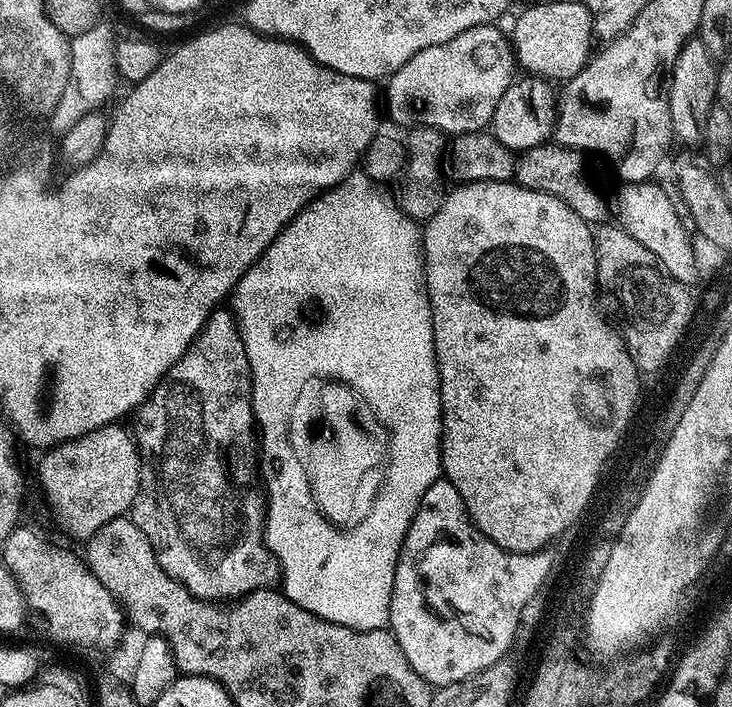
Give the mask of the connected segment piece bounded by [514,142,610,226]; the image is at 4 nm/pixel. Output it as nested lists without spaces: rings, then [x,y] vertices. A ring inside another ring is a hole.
[[[555,142],[540,144],[519,153],[515,183],[524,188],[536,188],[546,194],[554,194],[562,202],[566,202],[576,214],[582,217],[590,226],[599,226],[609,219],[610,204],[604,201],[604,196],[592,185],[588,172],[584,169],[585,153],[576,148],[567,148]]]

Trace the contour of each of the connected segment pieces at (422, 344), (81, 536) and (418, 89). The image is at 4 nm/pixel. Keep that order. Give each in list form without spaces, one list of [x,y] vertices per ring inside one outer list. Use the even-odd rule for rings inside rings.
[[[357,170],[340,184],[321,192],[276,235],[274,242],[270,242],[267,250],[244,271],[244,276],[230,293],[230,301],[232,300],[230,312],[238,329],[239,340],[244,344],[248,368],[252,371],[252,415],[255,427],[258,429],[258,476],[266,493],[264,540],[280,564],[282,591],[290,602],[302,606],[302,610],[310,610],[310,614],[318,618],[326,618],[330,622],[354,630],[374,630],[388,624],[388,607],[394,586],[396,559],[406,538],[406,530],[410,530],[410,522],[422,502],[422,494],[426,494],[426,490],[430,490],[433,482],[442,476],[440,389],[436,375],[432,307],[428,297],[428,287],[424,281],[422,228],[417,221],[410,219],[400,209],[397,197],[393,193],[391,196],[388,191],[385,185],[369,178],[363,170]],[[308,372],[320,372],[320,376],[340,376],[340,380],[356,384],[356,388],[364,392],[364,400],[368,400],[372,408],[380,408],[380,420],[384,420],[388,428],[392,428],[392,468],[388,468],[388,484],[384,484],[384,496],[380,496],[380,488],[372,488],[372,500],[368,500],[368,508],[364,508],[364,516],[360,516],[360,520],[349,520],[349,523],[345,523],[344,520],[332,520],[332,516],[324,512],[324,504],[317,503],[314,499],[304,472],[300,472],[300,464],[296,464],[296,460],[292,460],[292,452],[288,452],[288,436],[284,436],[284,420],[288,420],[288,404],[292,404],[292,396],[296,396],[296,388],[304,384],[304,376],[308,376]]]
[[[119,423],[108,424],[90,434],[56,444],[41,455],[44,457],[40,460],[40,488],[44,491],[44,500],[57,526],[79,542],[87,542],[106,522],[125,515],[131,509],[140,486],[140,457],[133,435],[120,427]]]
[[[495,23],[479,24],[470,30],[462,30],[462,34],[458,34],[458,38],[450,38],[450,42],[438,42],[438,46],[426,46],[426,50],[418,50],[418,54],[414,54],[414,58],[410,58],[410,62],[406,62],[406,66],[402,66],[394,75],[389,76],[386,81],[386,87],[388,87],[388,108],[386,104],[386,112],[387,115],[388,112],[392,115],[393,122],[404,124],[403,126],[437,128],[437,130],[445,134],[479,132],[487,129],[491,125],[492,115],[498,106],[498,102],[502,102],[502,94],[506,94],[508,87],[514,83],[514,77],[517,75],[515,72],[518,72],[516,53],[512,50],[512,41],[505,33],[503,36],[496,27],[497,25]]]

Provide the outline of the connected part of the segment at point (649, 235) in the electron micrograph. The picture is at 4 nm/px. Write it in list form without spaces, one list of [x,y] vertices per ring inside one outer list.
[[[643,180],[637,184],[624,184],[621,187],[621,192],[616,196],[616,204],[614,200],[615,211],[616,208],[620,211],[618,223],[626,230],[626,234],[630,234],[630,238],[642,242],[642,246],[646,246],[646,250],[650,250],[654,258],[658,258],[660,267],[679,284],[695,285],[697,281],[694,272],[693,233],[674,196],[672,201],[671,194],[656,183],[652,180]]]

